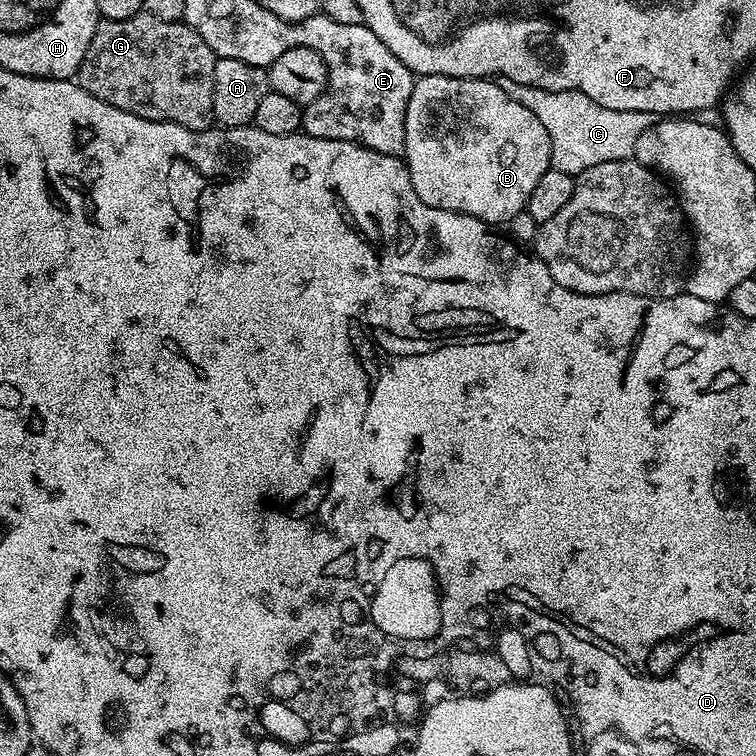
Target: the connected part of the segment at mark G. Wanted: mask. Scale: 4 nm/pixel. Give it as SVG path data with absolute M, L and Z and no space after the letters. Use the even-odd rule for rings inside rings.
M141 10L130 18L101 19L86 50L86 58L82 58L78 83L90 94L94 94L94 98L102 98L102 102L118 106L118 110L126 110L138 118L177 124L195 132L206 132L214 124L212 95L217 59L216 52L206 46L203 38L189 24L179 20L163 20L147 10Z

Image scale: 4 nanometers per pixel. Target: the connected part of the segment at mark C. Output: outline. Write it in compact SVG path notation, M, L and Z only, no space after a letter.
M505 79L499 81L499 86L546 126L552 147L552 167L575 177L590 170L590 166L598 166L598 162L629 159L635 153L638 138L642 138L643 132L650 130L654 122L654 117L645 112L606 110L606 106L590 102L581 92L551 92Z

